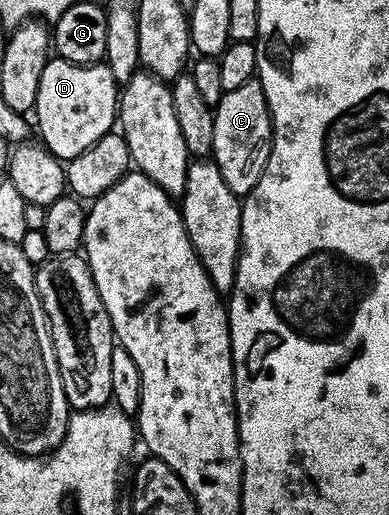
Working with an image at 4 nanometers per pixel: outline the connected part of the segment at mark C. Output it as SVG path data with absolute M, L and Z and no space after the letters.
M254 77L246 81L246 85L238 85L238 89L225 91L220 99L220 104L214 108L214 145L212 146L211 158L218 165L226 185L234 194L241 197L250 194L254 185L262 177L266 169L266 161L272 152L272 115L266 105L266 93L262 93L262 85L259 78Z

